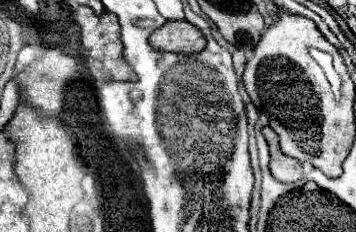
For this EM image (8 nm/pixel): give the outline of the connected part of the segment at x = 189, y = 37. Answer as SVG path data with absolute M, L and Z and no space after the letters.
M167 21L149 37L149 43L153 49L169 53L201 53L205 49L203 33L187 21Z

